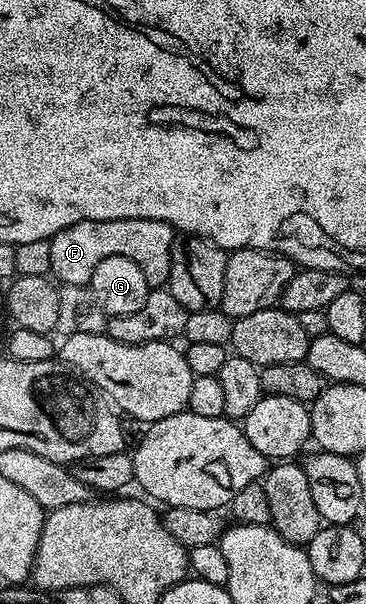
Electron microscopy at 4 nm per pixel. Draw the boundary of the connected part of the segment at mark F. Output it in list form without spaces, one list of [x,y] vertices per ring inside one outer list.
[[[85,220],[60,230],[49,239],[52,246],[50,271],[59,285],[89,285],[93,270],[104,258],[122,255],[144,272],[151,289],[163,287],[170,279],[175,229],[155,220]]]

